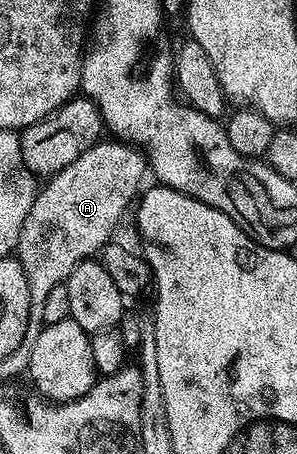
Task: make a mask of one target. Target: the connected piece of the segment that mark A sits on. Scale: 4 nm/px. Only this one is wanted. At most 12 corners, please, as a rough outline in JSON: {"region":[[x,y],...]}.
{"region":[[117,139],[39,188],[16,259],[31,310],[113,238],[148,173]]}

